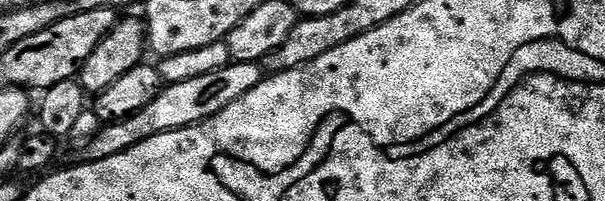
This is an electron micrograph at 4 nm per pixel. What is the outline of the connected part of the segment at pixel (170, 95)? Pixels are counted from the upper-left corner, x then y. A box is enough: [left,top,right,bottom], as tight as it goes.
[83,62,265,161]

